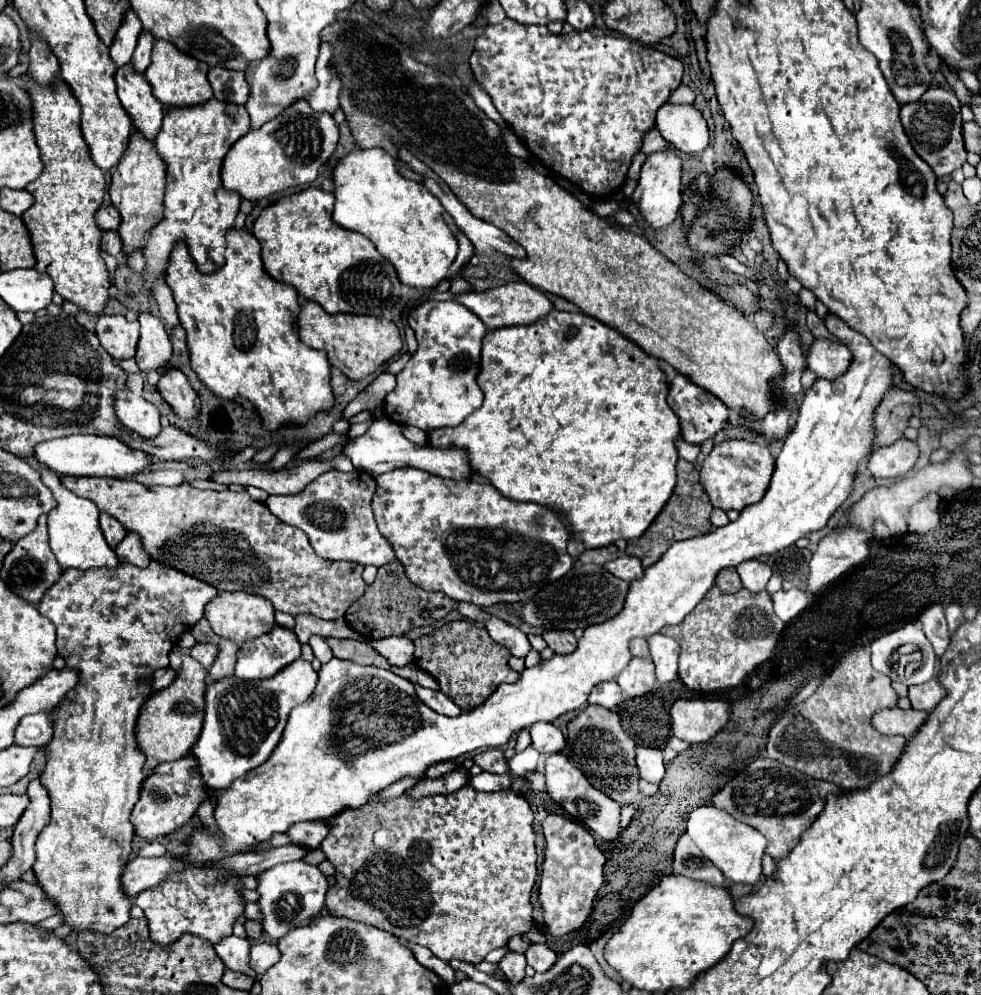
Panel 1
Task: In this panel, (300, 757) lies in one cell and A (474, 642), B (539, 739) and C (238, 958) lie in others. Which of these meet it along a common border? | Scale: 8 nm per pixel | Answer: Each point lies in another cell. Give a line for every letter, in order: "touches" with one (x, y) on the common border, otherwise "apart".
A: touches (492, 694)
B: touches (542, 721)
C: touches (222, 937)

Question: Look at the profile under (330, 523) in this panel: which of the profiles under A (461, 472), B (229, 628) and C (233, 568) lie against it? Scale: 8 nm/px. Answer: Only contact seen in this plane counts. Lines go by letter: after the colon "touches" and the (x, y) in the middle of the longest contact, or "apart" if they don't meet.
A: touches (367, 472)
B: apart
C: touches (308, 539)

